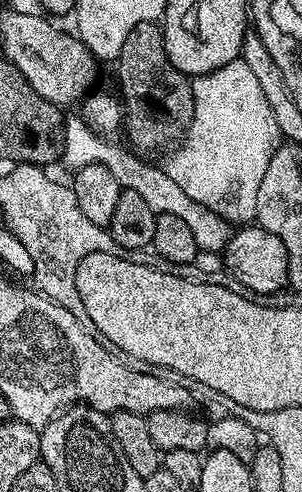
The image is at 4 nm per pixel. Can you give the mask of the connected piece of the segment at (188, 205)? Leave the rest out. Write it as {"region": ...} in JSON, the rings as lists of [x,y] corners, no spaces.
{"region":[[[69,115],[65,117],[65,149],[61,152],[61,161],[69,168],[69,171],[82,169],[91,163],[99,163],[107,167],[111,171],[111,175],[115,175],[115,179],[119,179],[122,189],[138,192],[147,202],[147,207],[151,207],[154,213],[166,213],[183,219],[183,223],[187,223],[187,227],[191,227],[191,235],[195,235],[198,250],[205,252],[206,249],[209,253],[220,254],[229,244],[230,222],[215,215],[215,211],[195,203],[195,199],[191,199],[191,195],[187,195],[183,191],[183,187],[179,187],[179,183],[175,183],[175,179],[166,175],[164,168],[157,166],[156,169],[153,165],[147,165],[135,154],[128,153],[123,146],[116,145],[113,139],[106,139],[104,136],[98,135],[84,116],[71,117]]]}

